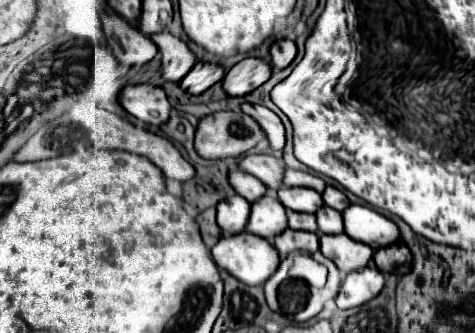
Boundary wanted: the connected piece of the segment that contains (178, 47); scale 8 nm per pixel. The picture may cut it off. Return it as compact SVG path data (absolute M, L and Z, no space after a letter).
M156 33L150 37L162 57L162 75L166 81L180 81L194 67L196 55L188 45L172 33Z

